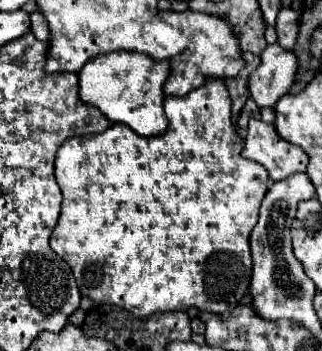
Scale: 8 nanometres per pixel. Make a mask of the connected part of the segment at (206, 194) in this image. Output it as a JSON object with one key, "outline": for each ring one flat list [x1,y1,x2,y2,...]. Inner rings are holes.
{"outline":[[207,77,207,81,199,89,187,93,185,97,165,97,163,107,165,107,165,115,169,121,169,127,163,135,141,137,131,127,123,123,113,123,103,133,71,137,59,147,57,159,55,159,55,177,63,193,63,205,61,205,61,217,51,235,51,249,69,263,77,279,79,291,99,305,113,303,113,305,119,305,131,311,137,317,165,313,165,311,187,311,191,307,197,307,201,311,211,311,211,313,223,313,223,311,233,309,235,303,247,293,249,279,251,279,249,233,257,223,259,205,267,193,269,175,265,173,265,167,241,157,243,139,237,135,231,123,231,99,221,79]]}

